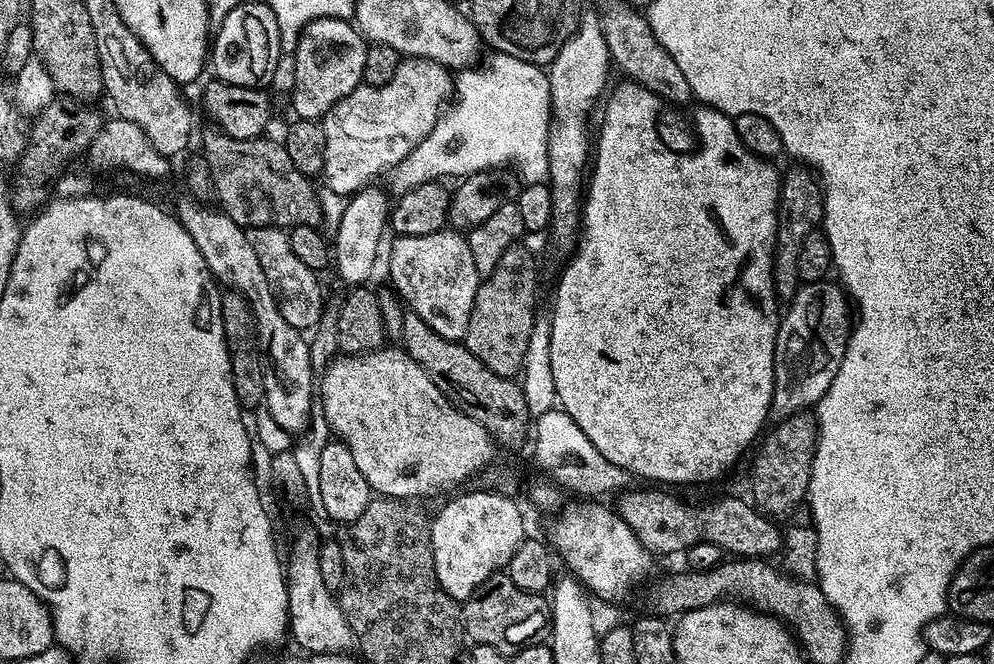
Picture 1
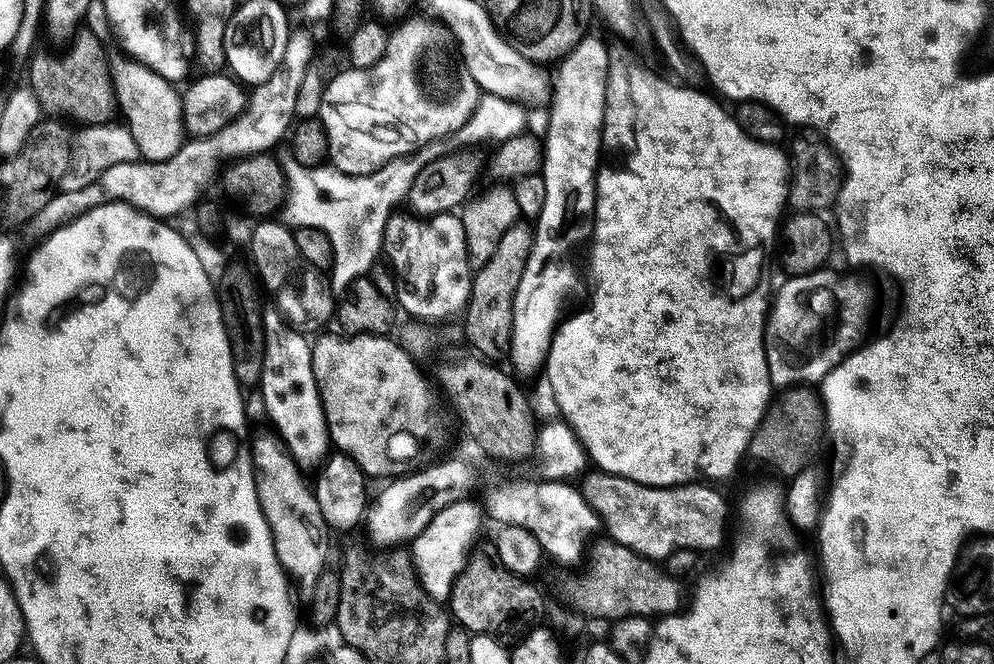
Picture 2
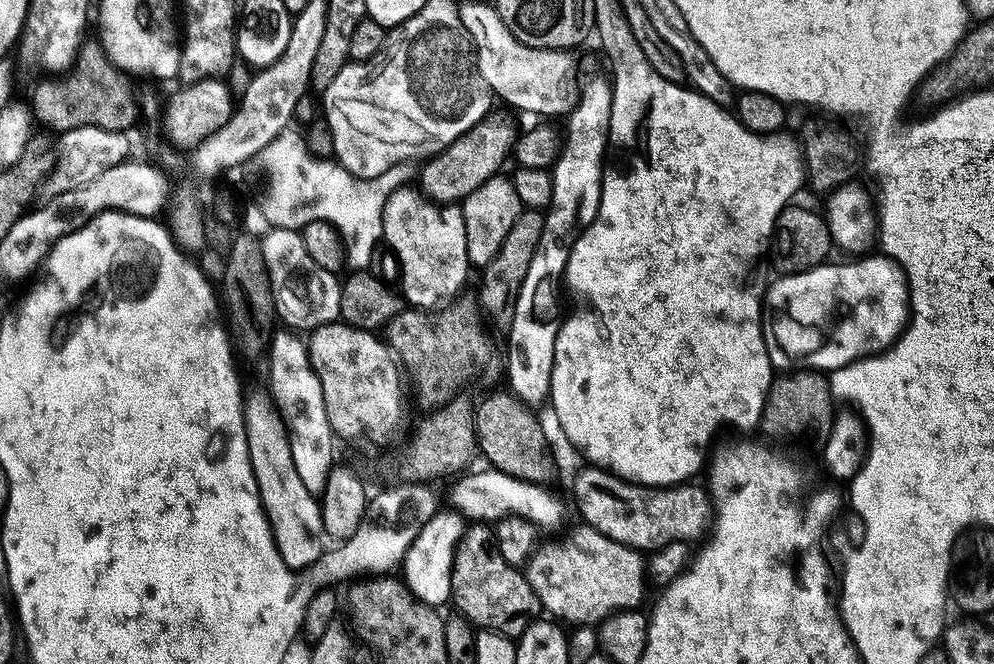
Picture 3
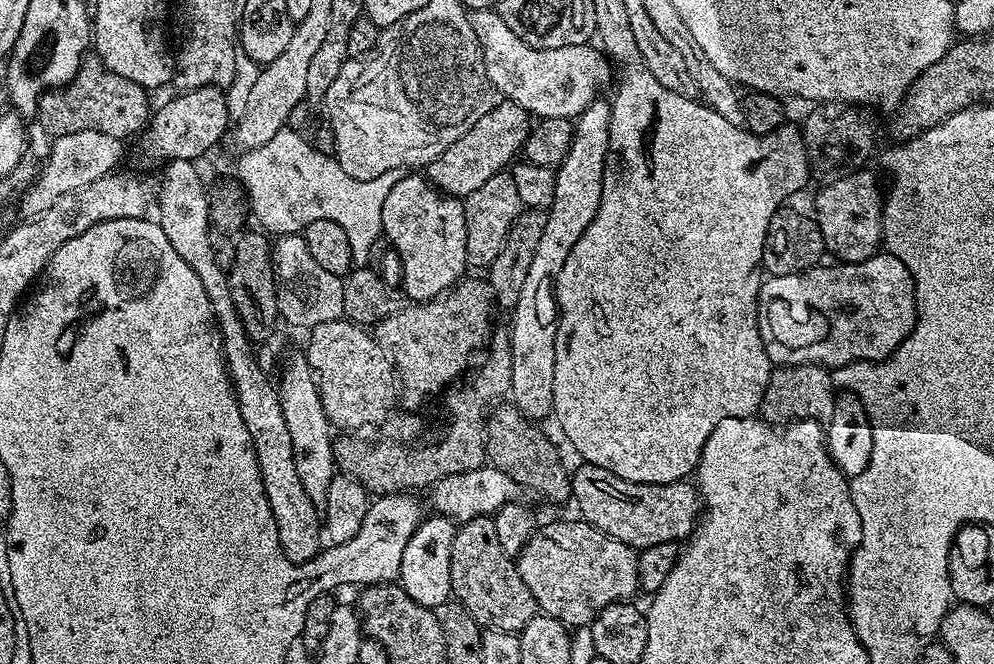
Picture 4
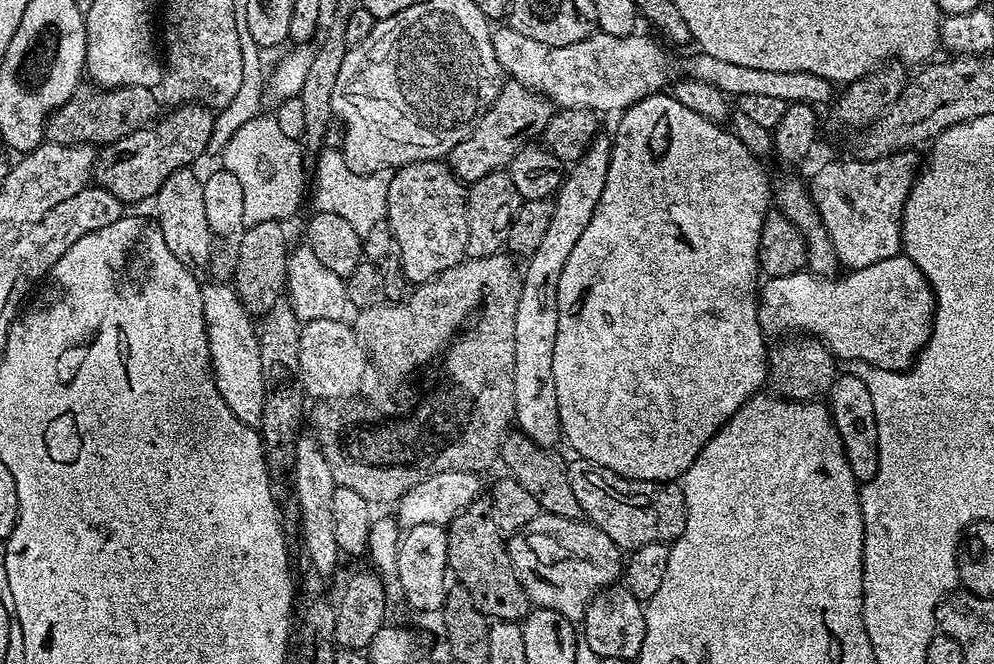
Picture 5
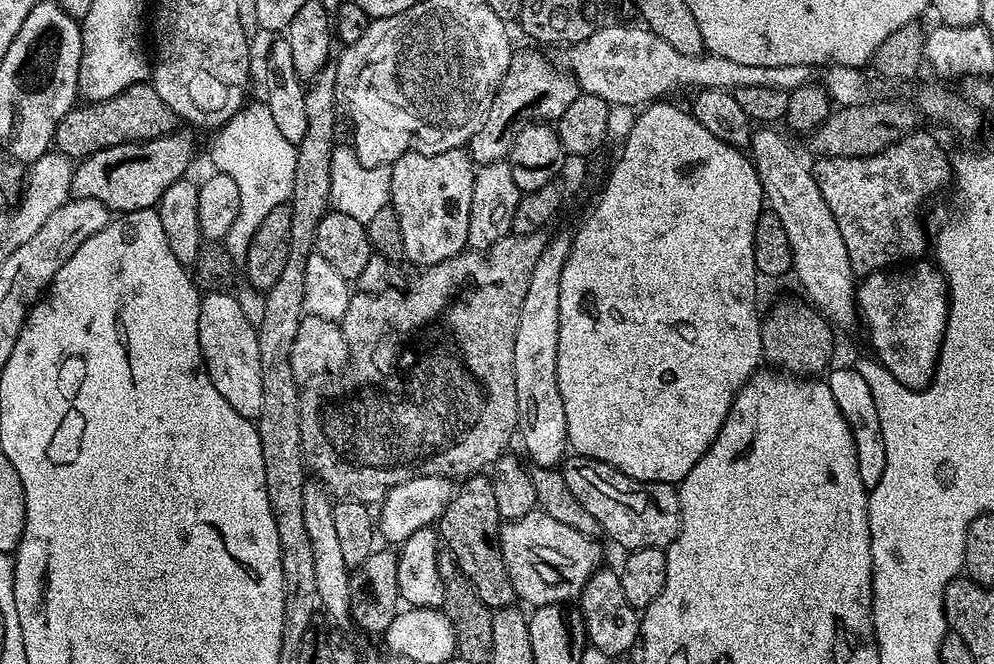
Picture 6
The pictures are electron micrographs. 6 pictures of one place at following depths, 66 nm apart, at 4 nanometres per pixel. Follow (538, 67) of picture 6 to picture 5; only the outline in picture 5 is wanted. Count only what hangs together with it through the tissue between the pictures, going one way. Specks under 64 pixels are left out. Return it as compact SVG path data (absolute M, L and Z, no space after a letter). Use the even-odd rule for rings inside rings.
M505 83L498 98L494 98L490 110L477 122L467 140L458 142L458 146L448 151L446 163L460 181L471 186L478 178L486 178L486 174L507 169L514 154L543 133L553 113L554 104L545 95L522 84Z

